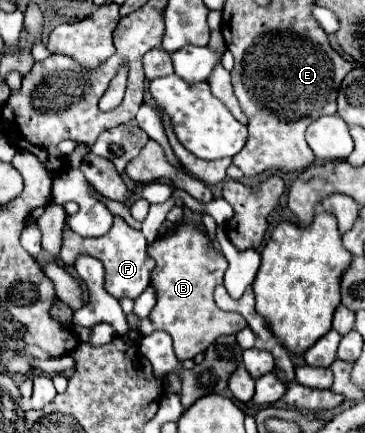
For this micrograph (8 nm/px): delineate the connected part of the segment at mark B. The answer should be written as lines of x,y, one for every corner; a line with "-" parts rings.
178,225
172,235
158,237
152,245
148,245
148,255
156,261
152,275
158,301
148,319
128,317
128,325
140,335
152,335
158,329
170,333
178,361
186,361
206,351
214,339
222,335
236,335
246,327
244,317
222,311
214,303
214,287
222,285
228,263
224,255
210,247
206,233
194,229
192,225

